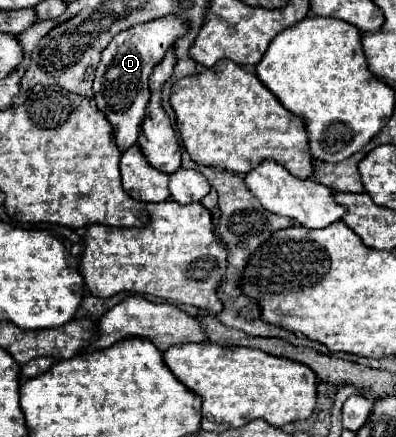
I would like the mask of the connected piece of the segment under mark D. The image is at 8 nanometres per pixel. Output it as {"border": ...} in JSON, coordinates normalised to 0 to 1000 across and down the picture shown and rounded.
{"border":[[[412,39],[376,53],[341,57],[321,71],[306,71],[260,117],[255,144],[240,162],[235,208],[245,249],[275,272],[290,300],[290,327],[301,346],[321,346],[331,332],[346,327],[351,291],[366,268],[366,245],[376,236],[376,195],[371,181],[386,153],[417,130],[422,112],[442,98],[447,85],[467,80],[467,48],[447,39]]]}

